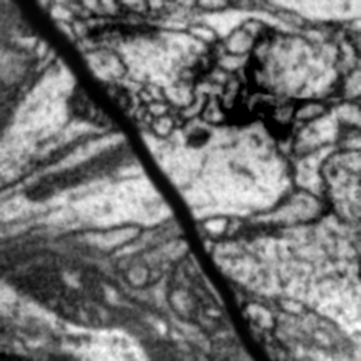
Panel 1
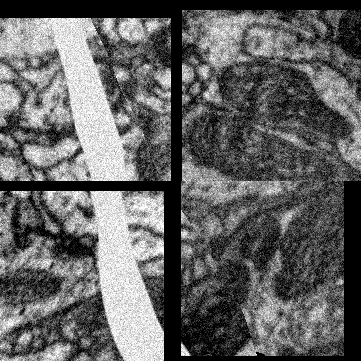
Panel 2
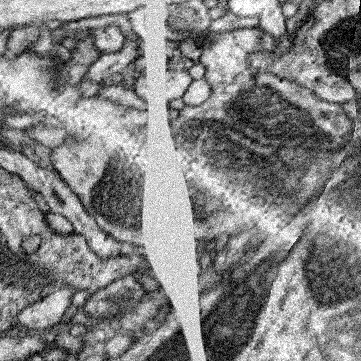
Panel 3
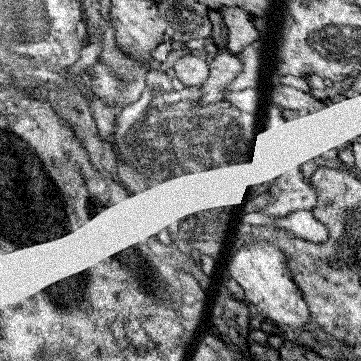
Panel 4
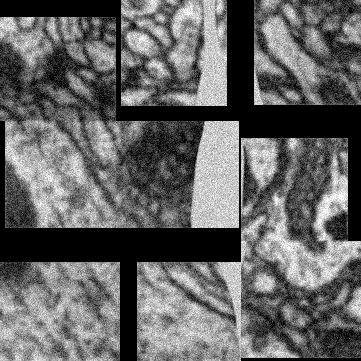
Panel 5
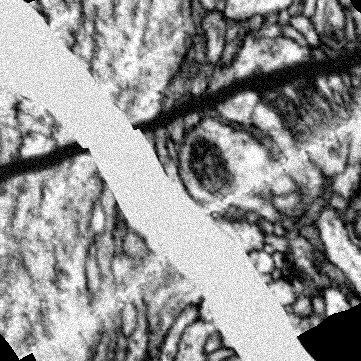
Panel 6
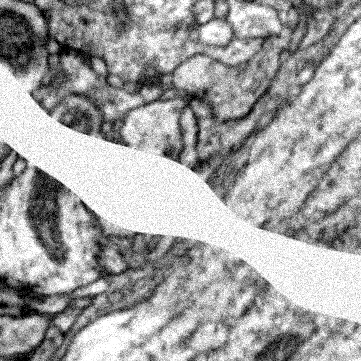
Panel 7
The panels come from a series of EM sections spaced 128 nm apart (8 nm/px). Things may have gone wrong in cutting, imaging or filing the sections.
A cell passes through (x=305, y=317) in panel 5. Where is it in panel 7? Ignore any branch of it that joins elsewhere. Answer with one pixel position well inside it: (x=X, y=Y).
(x=66, y=319)

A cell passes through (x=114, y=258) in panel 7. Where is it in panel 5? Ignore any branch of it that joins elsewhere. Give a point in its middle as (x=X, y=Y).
(x=247, y=236)

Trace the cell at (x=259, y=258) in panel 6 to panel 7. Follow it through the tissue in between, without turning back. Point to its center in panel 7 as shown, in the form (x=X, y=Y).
(x=215, y=33)

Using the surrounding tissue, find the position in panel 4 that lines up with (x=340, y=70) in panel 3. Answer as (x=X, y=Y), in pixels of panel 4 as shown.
(x=36, y=34)

